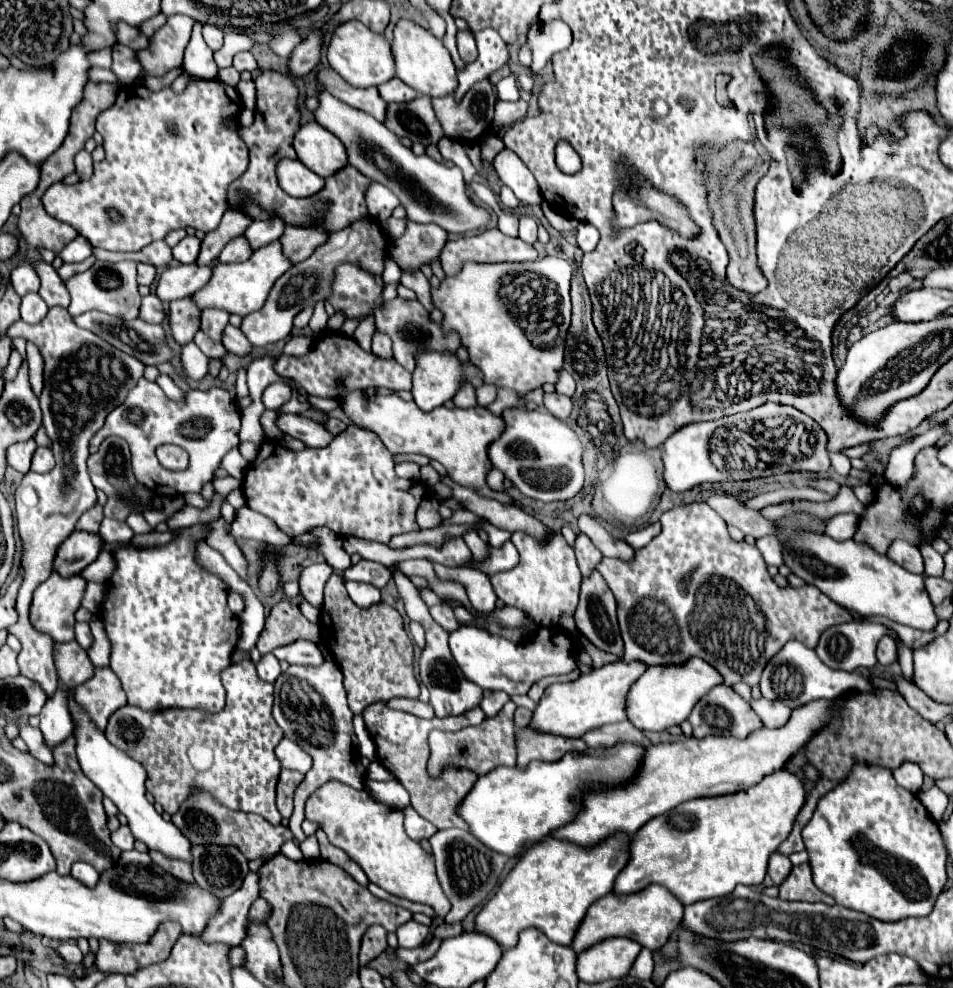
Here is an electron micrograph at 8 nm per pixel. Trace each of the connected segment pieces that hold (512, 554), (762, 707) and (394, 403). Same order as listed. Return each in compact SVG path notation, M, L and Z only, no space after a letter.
M507 542L503 548L491 548L491 556L487 562L481 562L481 564L471 564L471 568L477 568L481 572L485 572L487 576L495 574L495 572L501 572L501 570L511 570L519 564L519 552L517 548Z
M751 700L749 702L751 708L755 710L755 714L759 714L761 722L767 726L767 728L779 728L783 726L789 716L791 716L791 710L785 706L785 704L779 704L779 702L771 702L771 700Z
M363 390L339 394L337 400L341 404L341 410L355 426L377 434L393 454L423 454L431 460L441 462L455 484L477 490L481 492L481 496L491 496L485 480L487 472L493 468L487 456L487 448L495 438L499 440L499 436L503 434L503 416L495 416L483 406L465 410L449 410L445 406L439 406L431 412L423 412L415 402L405 402L399 396L377 394L369 398L363 394Z

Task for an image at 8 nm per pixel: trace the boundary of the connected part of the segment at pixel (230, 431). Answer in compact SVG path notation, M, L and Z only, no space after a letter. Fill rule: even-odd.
M145 378L127 394L125 402L117 406L105 420L105 426L93 436L89 450L97 452L107 436L121 436L133 456L133 472L141 486L153 496L181 496L187 492L199 492L201 486L213 480L213 472L219 468L221 458L239 444L241 408L227 390L189 390L183 400L169 400L163 390ZM159 444L179 444L189 454L189 468L183 472L167 470L159 464L155 448Z

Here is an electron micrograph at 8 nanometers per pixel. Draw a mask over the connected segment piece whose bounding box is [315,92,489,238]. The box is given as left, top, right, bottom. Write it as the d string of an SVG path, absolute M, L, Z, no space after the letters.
M323 92L319 96L319 108L315 110L315 120L345 144L351 166L355 166L371 180L387 186L401 200L401 206L407 210L407 218L389 220L389 228L395 238L403 234L407 220L415 220L423 224L433 222L445 228L447 232L455 232L455 234L463 234L487 226L489 212L485 208L477 208L471 200L467 200L463 172L457 166L447 168L445 164L431 160L427 154L415 156L411 148L405 148L399 142L399 138L391 130L387 130L385 124L377 122L367 112L355 110L339 102L329 92Z

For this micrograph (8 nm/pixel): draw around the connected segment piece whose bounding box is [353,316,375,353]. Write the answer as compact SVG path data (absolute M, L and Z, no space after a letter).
M374 316L361 321L356 328L353 338L365 351L371 351L371 329L375 329Z

